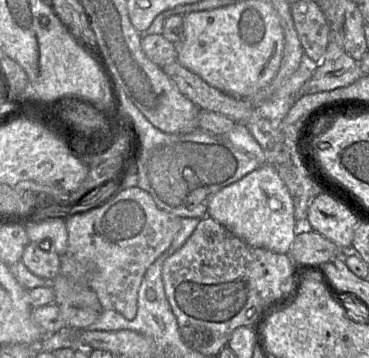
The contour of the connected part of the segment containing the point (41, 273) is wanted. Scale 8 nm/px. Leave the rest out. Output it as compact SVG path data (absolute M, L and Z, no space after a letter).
M38 243L27 244L21 261L34 275L46 280L53 280L60 274L60 256L41 249Z

